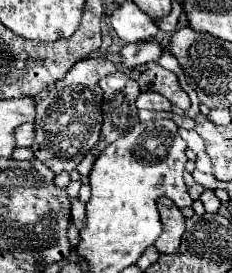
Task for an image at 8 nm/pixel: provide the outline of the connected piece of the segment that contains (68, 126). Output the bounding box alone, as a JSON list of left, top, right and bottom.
[33,57,117,175]

